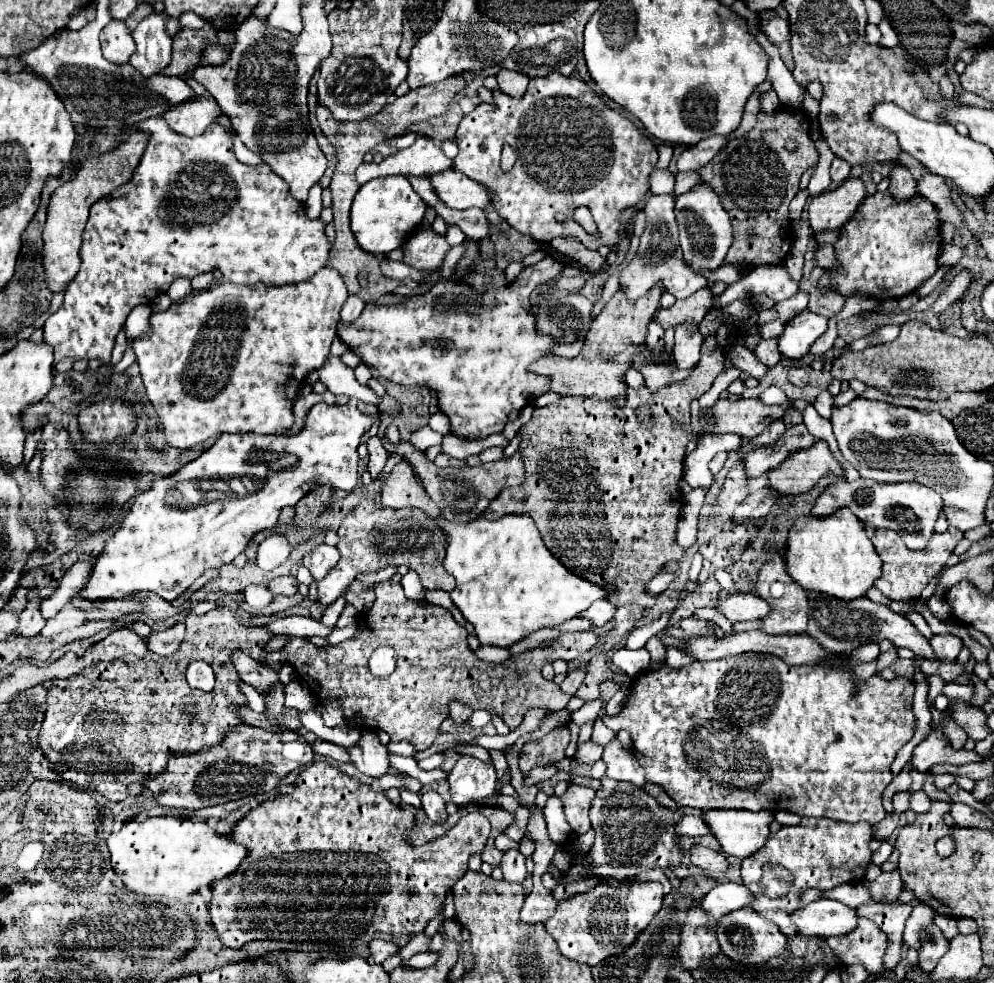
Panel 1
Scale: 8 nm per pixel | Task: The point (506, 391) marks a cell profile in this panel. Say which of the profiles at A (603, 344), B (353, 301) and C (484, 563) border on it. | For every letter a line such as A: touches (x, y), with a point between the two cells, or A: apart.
A: touches (542, 374)
B: touches (355, 319)
C: apart

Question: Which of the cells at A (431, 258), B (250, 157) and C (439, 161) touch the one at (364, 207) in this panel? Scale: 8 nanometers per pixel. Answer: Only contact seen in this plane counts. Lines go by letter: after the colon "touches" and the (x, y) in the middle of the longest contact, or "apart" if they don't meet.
A: touches (408, 236)
B: apart
C: touches (384, 176)

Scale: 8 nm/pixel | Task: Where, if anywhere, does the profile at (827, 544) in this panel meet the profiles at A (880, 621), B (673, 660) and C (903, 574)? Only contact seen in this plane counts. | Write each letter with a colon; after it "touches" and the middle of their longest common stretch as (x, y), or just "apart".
A: touches (834, 596)
B: apart
C: touches (879, 558)

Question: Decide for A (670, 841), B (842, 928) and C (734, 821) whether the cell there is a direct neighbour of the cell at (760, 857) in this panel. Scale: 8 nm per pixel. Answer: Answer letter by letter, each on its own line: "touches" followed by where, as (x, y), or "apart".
A: apart
B: touches (791, 919)
C: touches (759, 847)

